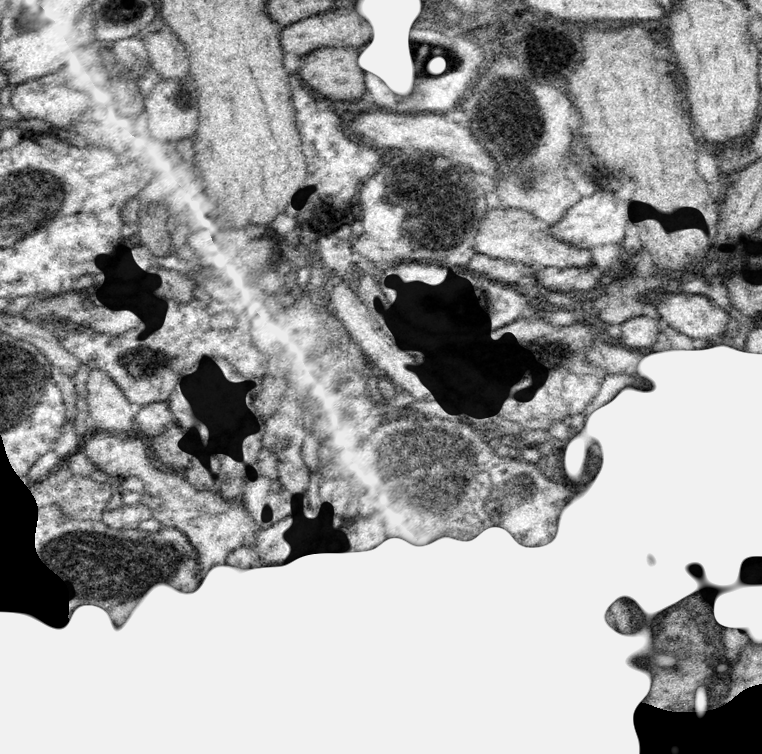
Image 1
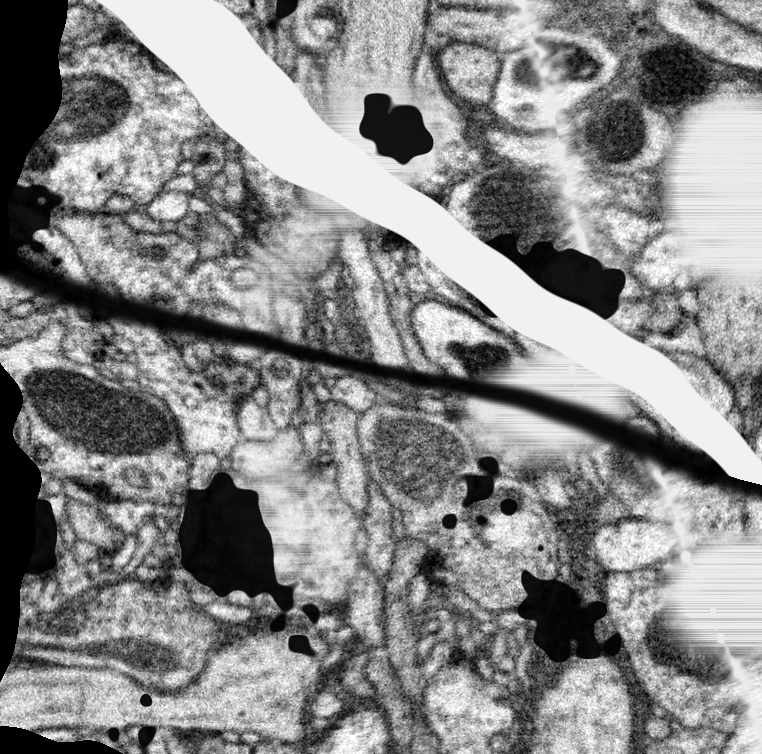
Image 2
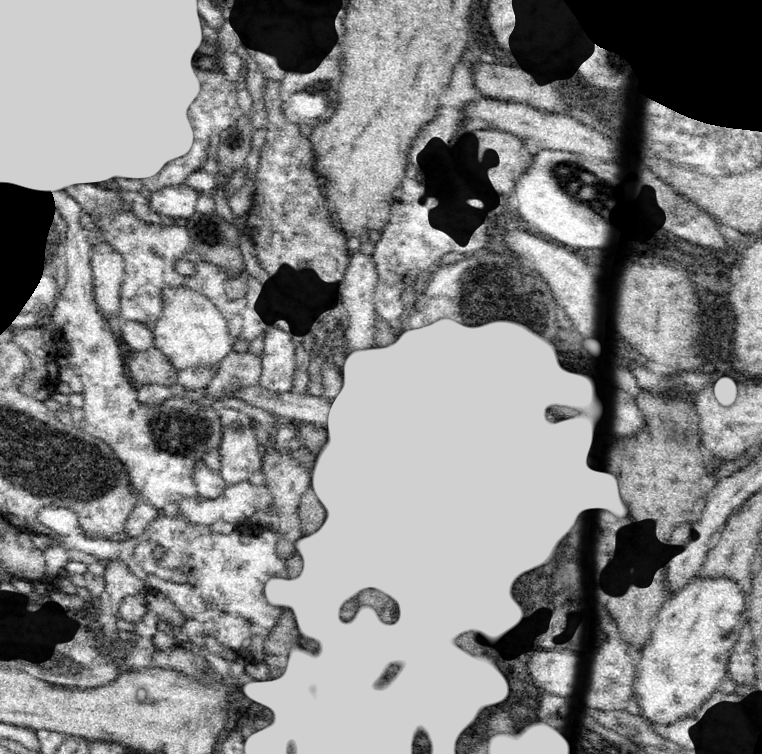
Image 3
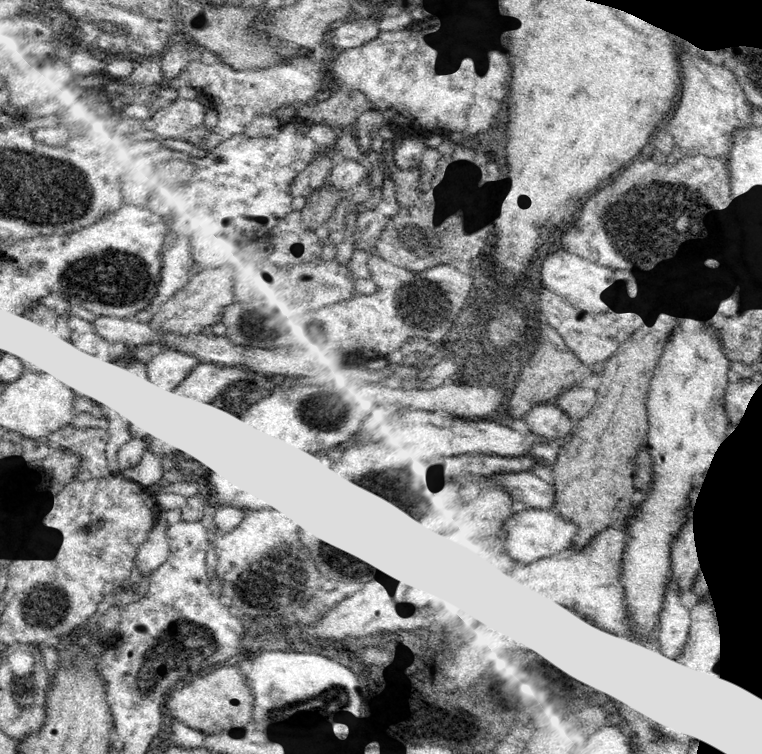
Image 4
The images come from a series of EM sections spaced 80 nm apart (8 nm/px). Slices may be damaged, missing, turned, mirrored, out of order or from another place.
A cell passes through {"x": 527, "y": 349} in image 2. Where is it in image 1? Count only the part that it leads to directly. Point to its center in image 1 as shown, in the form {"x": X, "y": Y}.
{"x": 505, "y": 272}

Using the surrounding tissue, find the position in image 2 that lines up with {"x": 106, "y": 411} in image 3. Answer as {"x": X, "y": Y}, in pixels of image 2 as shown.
{"x": 158, "y": 364}

